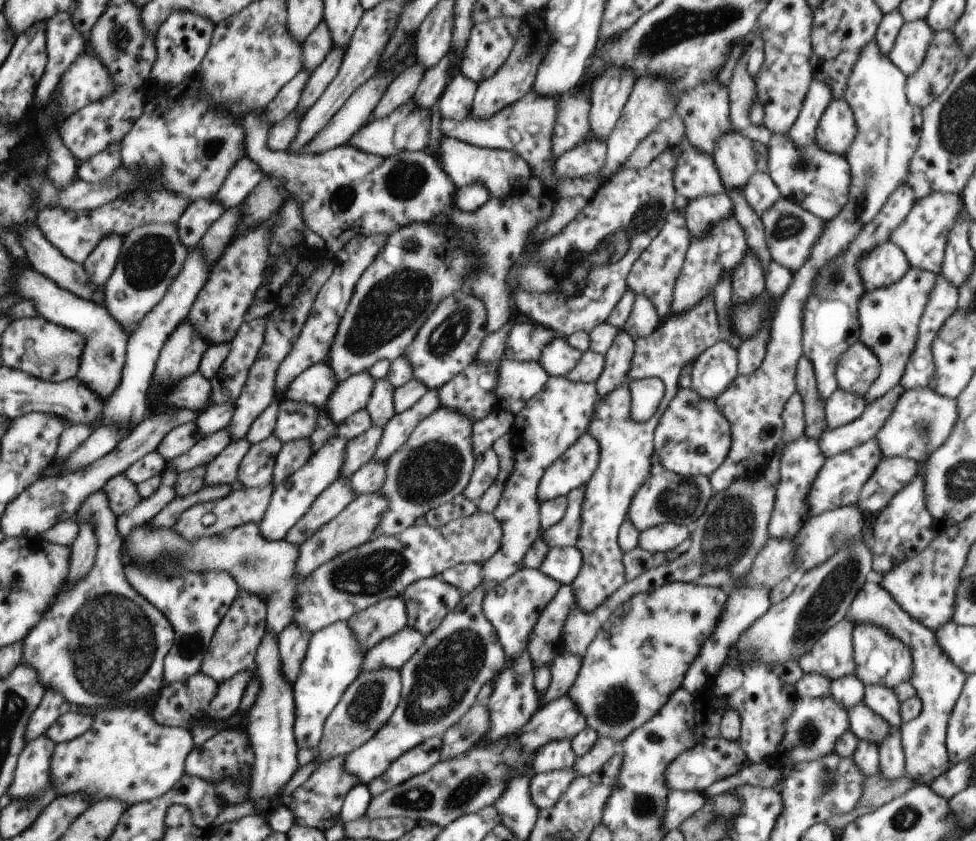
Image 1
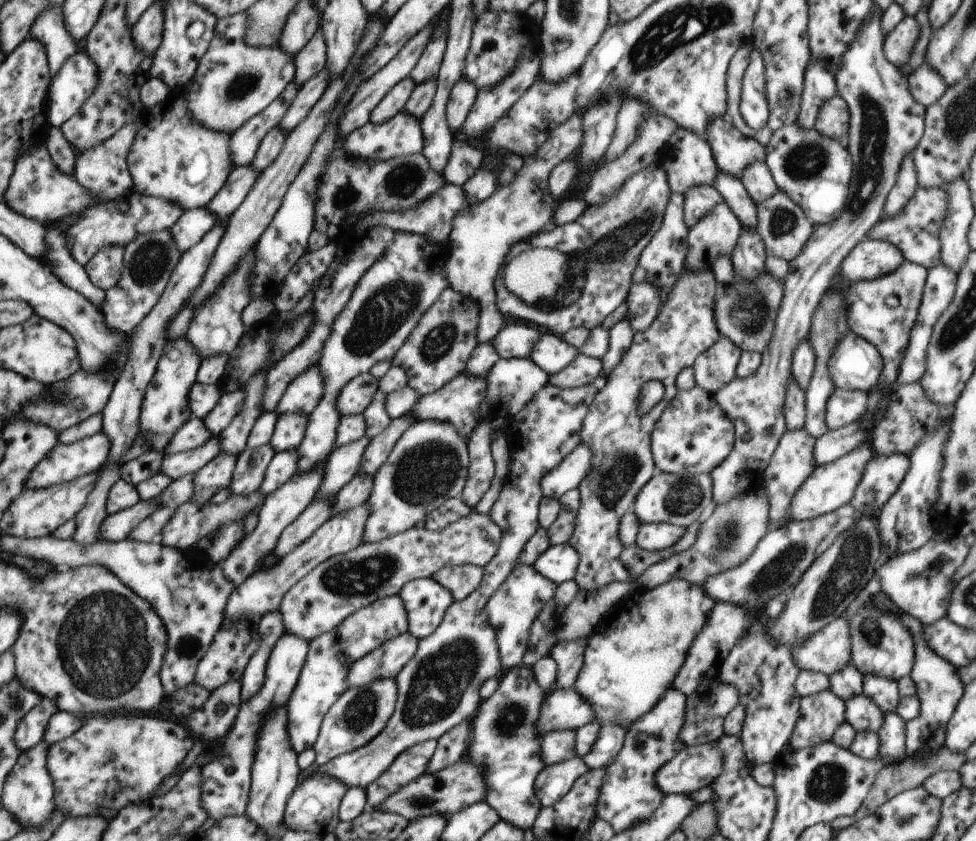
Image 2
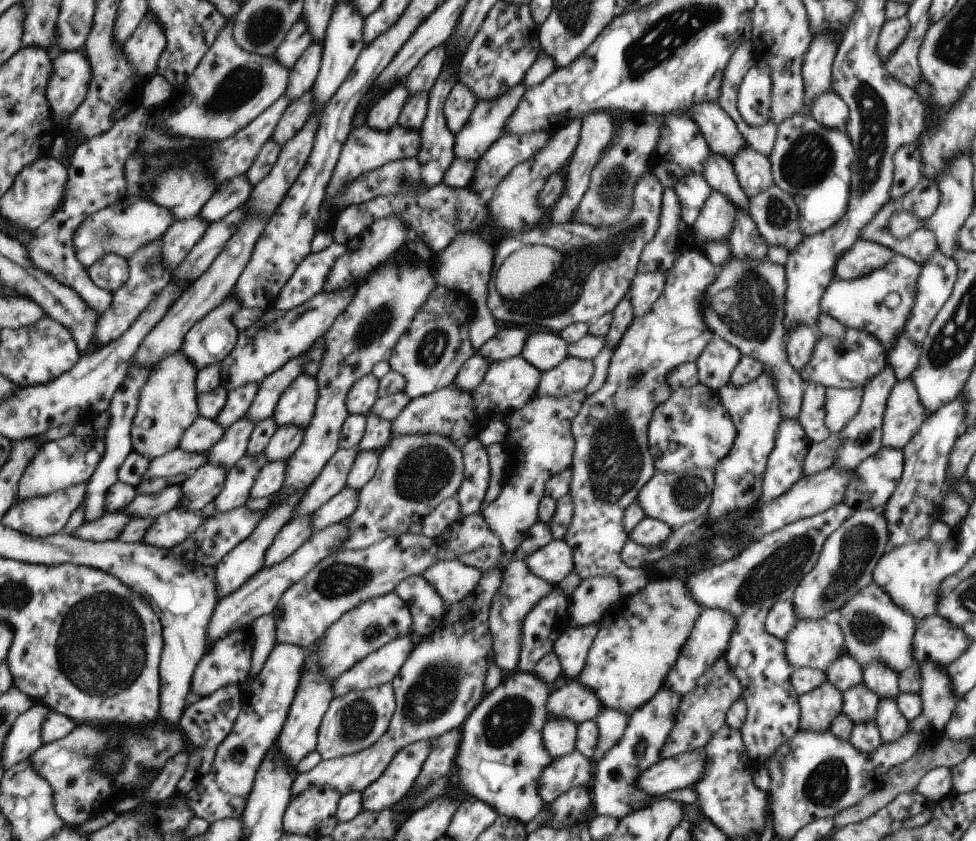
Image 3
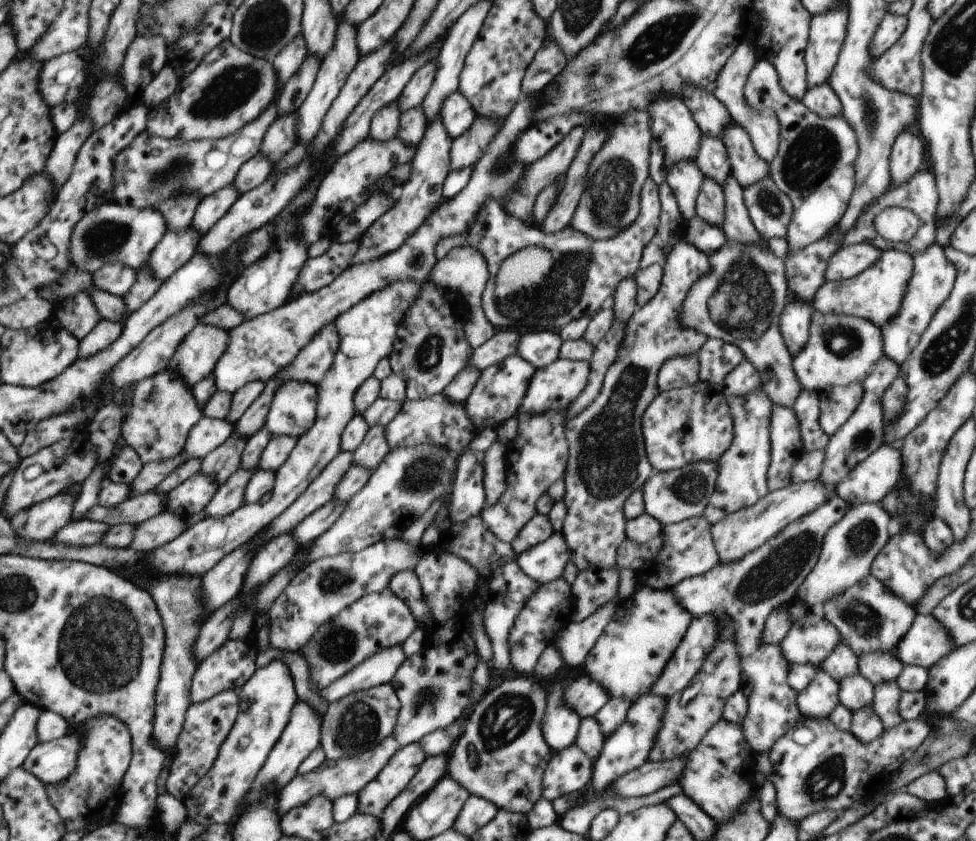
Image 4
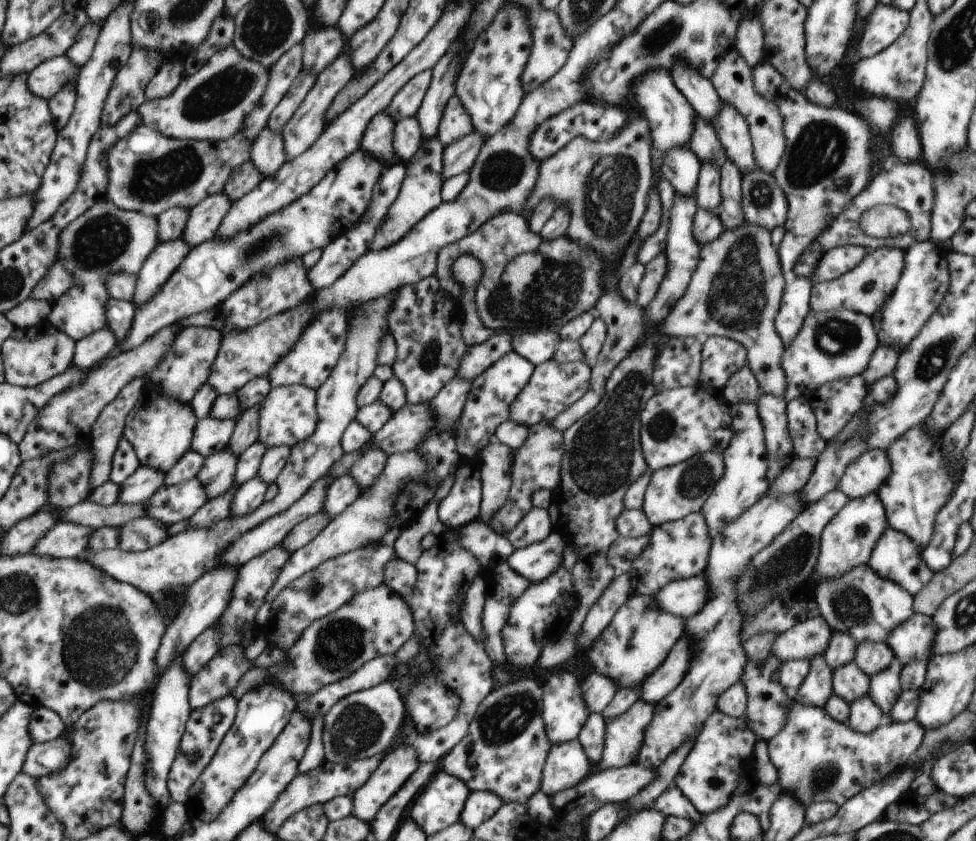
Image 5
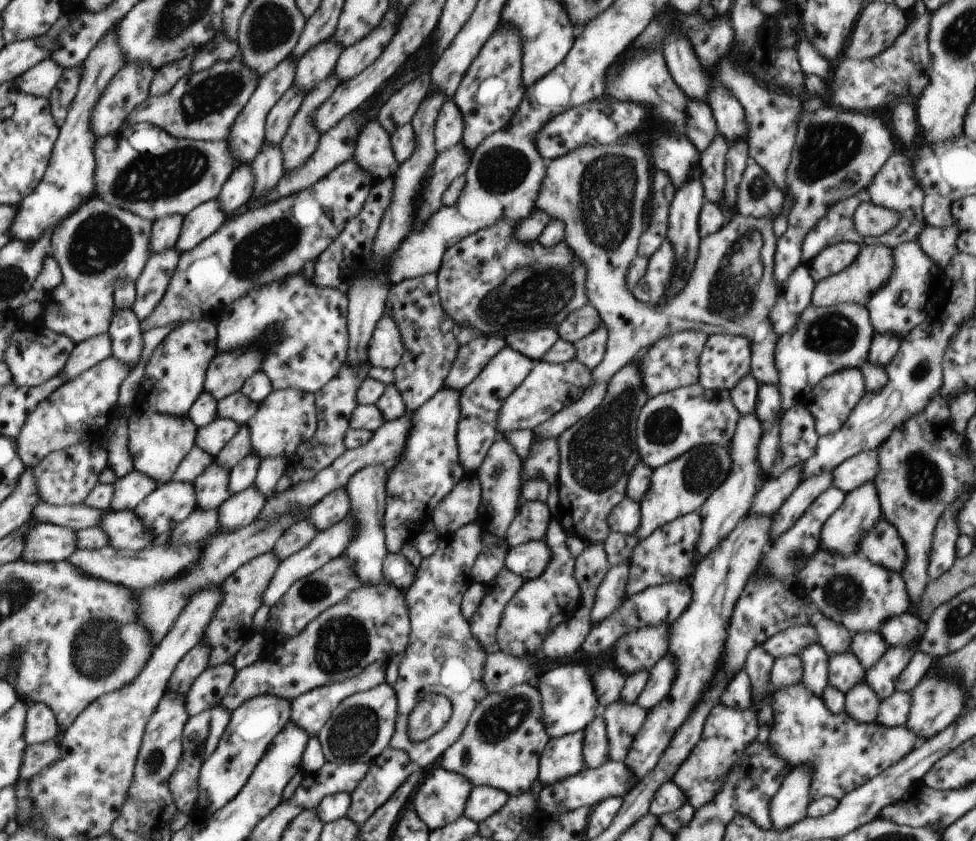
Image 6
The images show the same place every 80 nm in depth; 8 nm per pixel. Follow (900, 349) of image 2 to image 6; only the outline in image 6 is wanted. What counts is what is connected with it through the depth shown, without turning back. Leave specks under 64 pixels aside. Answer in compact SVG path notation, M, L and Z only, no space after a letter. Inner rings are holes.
M864 244L856 260L842 272L815 283L811 304L816 306L832 306L840 303L860 304L867 308L868 301L884 285L893 274L895 262L893 249L883 244Z

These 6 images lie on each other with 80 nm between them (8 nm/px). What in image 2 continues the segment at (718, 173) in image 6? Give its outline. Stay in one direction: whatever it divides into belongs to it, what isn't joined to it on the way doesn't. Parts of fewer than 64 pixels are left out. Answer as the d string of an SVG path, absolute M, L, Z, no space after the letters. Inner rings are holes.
M728 203L717 204L706 217L689 228L685 268L697 273L712 268L719 257L730 258L742 231L743 226Z

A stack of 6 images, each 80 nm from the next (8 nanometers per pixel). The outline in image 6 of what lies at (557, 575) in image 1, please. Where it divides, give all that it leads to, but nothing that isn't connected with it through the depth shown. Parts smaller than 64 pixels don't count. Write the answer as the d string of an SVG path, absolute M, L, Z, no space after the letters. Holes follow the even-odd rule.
M544 539L509 549L505 566L525 580L538 578L550 564L551 548Z

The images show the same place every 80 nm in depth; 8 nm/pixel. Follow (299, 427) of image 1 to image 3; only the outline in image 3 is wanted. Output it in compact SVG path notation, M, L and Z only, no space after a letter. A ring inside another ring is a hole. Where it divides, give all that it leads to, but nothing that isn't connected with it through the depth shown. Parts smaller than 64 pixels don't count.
M280 426L264 450L266 462L286 462L303 440L303 430L298 426Z

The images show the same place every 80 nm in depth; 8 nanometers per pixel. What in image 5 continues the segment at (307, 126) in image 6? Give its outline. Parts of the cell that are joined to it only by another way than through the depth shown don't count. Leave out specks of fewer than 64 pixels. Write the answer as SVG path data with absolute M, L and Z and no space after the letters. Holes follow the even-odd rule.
M342 52L328 68L322 70L320 76L316 77L314 86L306 94L302 104L294 112L294 116L290 118L290 121L283 128L282 136L284 139L284 150L286 150L286 162L302 156L318 140L320 134L325 130L326 122L324 116L326 116L326 110L332 105L332 100L336 97L336 94L350 82L352 75L350 56Z

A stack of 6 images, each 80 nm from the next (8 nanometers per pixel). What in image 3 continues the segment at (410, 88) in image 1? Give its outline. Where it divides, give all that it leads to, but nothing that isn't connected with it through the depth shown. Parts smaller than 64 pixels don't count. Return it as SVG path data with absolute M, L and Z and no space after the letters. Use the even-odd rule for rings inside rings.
M398 83L386 96L382 96L368 112L366 125L374 130L390 130L397 125L400 114L409 100L404 83Z

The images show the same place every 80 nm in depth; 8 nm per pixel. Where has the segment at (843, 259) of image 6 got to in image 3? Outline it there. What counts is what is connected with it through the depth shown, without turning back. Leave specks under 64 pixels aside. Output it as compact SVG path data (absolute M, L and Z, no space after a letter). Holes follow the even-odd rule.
M859 239L838 261L835 267L837 282L845 283L850 280L867 276L878 268L888 264L894 252L882 244Z

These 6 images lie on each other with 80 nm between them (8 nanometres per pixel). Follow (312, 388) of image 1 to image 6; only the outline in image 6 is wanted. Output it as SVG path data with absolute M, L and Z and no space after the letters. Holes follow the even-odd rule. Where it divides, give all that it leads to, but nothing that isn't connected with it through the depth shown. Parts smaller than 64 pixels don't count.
M299 389L273 390L246 426L250 430L250 453L258 460L288 457L302 444L312 440L317 428L315 394Z

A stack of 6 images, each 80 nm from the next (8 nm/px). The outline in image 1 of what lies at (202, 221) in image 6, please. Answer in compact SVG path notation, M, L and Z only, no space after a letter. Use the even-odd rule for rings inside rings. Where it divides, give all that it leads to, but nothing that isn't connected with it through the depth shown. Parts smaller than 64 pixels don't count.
M245 154L227 176L226 182L228 184L223 184L224 192L217 194L216 200L220 200L226 208L243 203L265 176L266 174L260 165Z

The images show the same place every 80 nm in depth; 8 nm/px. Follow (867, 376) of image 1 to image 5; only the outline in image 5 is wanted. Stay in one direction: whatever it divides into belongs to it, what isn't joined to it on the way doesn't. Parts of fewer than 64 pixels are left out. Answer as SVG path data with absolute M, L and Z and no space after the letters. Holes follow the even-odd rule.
M848 308L830 312L810 310L794 340L784 346L784 354L780 358L787 382L784 400L790 402L796 398L809 398L826 382L862 374L878 344L872 320L866 314L852 312Z

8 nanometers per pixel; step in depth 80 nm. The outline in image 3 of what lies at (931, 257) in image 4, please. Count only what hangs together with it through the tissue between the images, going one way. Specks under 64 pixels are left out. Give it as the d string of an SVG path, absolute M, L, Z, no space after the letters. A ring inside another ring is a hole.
M939 249L932 252L932 256L928 256L920 264L920 276L916 282L916 298L910 308L910 318L906 320L904 330L896 336L892 350L886 352L887 363L893 367L897 381L910 379L912 372L916 370L918 358L920 358L920 348L922 348L924 338L928 335L928 328L932 325L936 314L940 312L940 308L944 307L946 300L952 295L956 280L956 262L948 256L944 256Z

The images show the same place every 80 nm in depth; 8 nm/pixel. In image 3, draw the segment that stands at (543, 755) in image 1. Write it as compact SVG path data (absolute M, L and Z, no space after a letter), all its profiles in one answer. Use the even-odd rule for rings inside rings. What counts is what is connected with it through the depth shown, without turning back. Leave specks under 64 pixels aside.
M560 716L547 718L542 735L546 751L551 758L574 752L577 728L578 724L568 718L560 718Z

